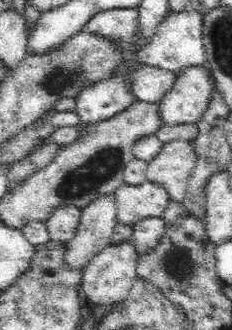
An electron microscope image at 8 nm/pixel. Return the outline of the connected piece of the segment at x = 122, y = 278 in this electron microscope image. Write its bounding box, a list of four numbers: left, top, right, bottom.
[80,239,139,306]

